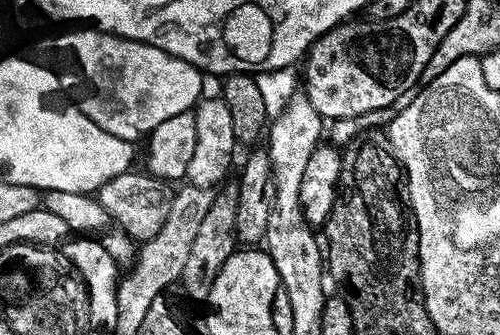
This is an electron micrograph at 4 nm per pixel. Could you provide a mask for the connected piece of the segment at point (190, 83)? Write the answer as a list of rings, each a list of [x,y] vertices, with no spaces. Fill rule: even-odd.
[[[73,28],[70,34],[65,34],[61,42],[69,46],[69,66],[73,70],[64,71],[63,86],[69,90],[72,101],[99,128],[111,132],[111,136],[119,136],[123,140],[136,143],[137,138],[144,139],[163,120],[170,116],[179,116],[179,112],[193,110],[202,97],[202,71],[198,67],[187,64],[187,60],[171,56],[159,48],[146,42],[136,42],[130,38],[120,38],[118,34],[106,34],[96,28]]]

